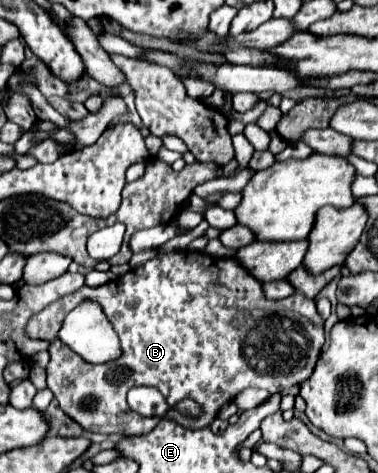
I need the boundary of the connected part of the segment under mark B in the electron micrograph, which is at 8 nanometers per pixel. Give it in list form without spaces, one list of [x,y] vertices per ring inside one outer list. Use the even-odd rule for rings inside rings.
[[[173,251],[173,253],[157,253],[151,261],[141,265],[139,269],[127,271],[123,277],[117,277],[99,287],[83,285],[77,293],[69,293],[59,301],[47,305],[41,313],[37,313],[29,325],[27,335],[49,341],[51,361],[47,365],[47,387],[53,391],[61,409],[75,419],[83,429],[95,433],[117,433],[117,435],[145,435],[153,427],[157,427],[163,419],[177,421],[187,429],[205,429],[211,427],[219,409],[233,401],[235,395],[247,387],[265,389],[269,393],[285,391],[287,387],[305,381],[319,359],[321,345],[325,343],[323,335],[323,319],[315,309],[315,301],[295,293],[293,297],[269,301],[263,295],[261,281],[251,277],[237,259],[233,257],[211,257],[203,251]],[[81,301],[95,301],[103,307],[103,313],[111,321],[115,333],[121,339],[121,357],[109,361],[105,365],[85,363],[85,359],[73,353],[65,343],[57,341],[57,333],[61,329],[61,321],[67,317],[71,309],[75,309]],[[131,387],[155,387],[165,397],[167,409],[165,417],[143,417],[129,409],[127,391]],[[181,399],[193,399],[201,403],[203,413],[197,419],[181,415],[175,405]]]

